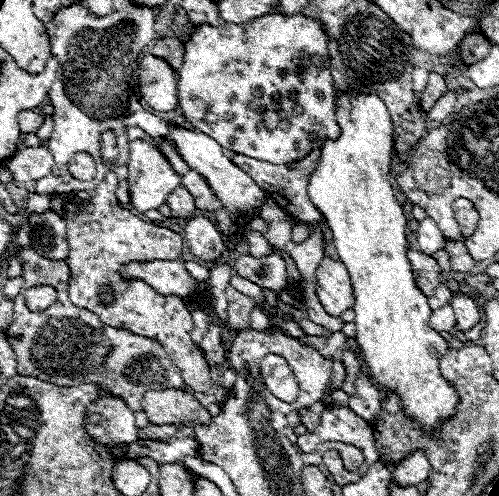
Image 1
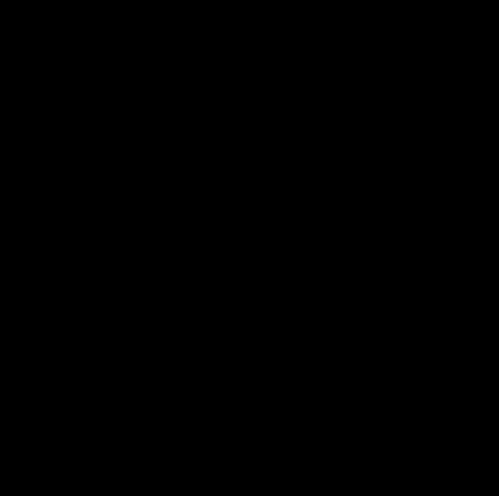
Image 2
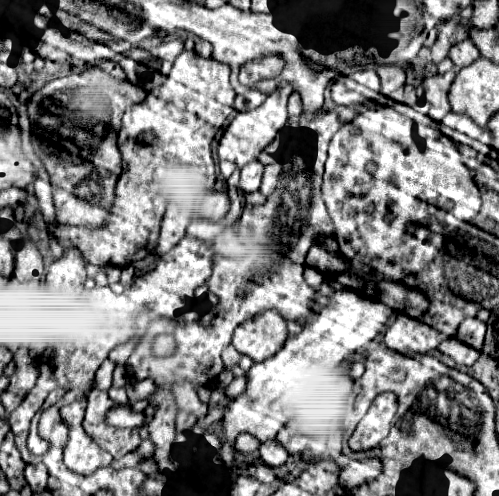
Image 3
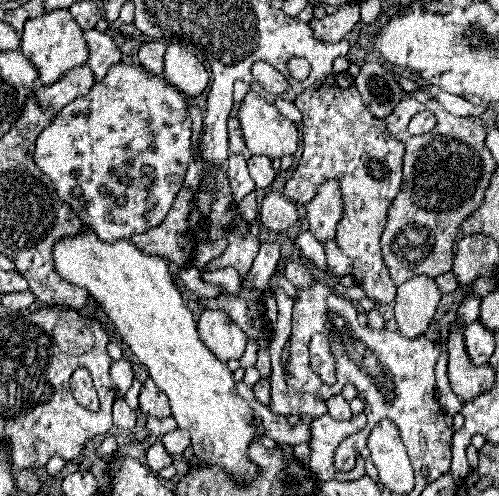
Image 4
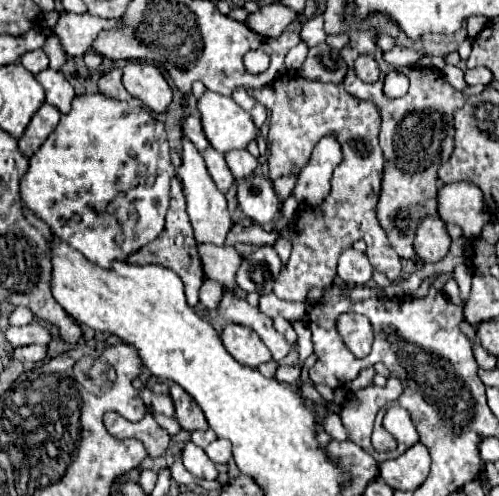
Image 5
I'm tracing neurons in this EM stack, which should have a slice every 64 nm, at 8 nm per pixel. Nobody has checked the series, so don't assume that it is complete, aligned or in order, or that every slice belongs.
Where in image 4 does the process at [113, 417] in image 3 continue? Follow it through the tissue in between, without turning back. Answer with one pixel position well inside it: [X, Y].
[288, 435]

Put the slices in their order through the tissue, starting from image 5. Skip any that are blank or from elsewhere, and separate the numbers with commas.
5, 1, 4, 3

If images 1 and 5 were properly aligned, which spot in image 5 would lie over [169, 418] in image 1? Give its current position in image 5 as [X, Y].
[437, 257]

